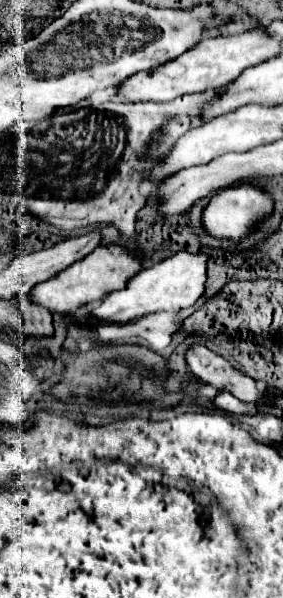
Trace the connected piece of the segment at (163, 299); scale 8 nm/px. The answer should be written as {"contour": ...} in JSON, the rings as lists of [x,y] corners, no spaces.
{"contour":[[[177,251],[175,255],[139,271],[135,277],[129,279],[125,289],[105,295],[101,301],[97,301],[97,305],[91,313],[95,319],[101,319],[101,321],[127,323],[127,321],[133,321],[137,317],[157,313],[163,309],[191,307],[205,291],[207,261],[209,261],[209,255],[203,251],[199,251],[199,253]]]}

